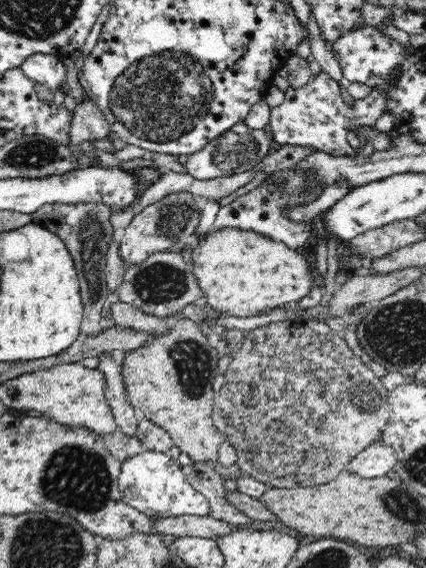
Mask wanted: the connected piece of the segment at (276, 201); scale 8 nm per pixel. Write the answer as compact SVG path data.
M279 170L269 176L270 181L275 181L275 179L278 183L282 181L282 185L284 185L282 192L279 188L267 188L265 184L261 184L254 190L221 207L214 219L213 230L219 231L227 228L237 228L243 231L253 231L257 234L267 236L276 242L283 242L295 250L296 247L301 247L309 239L311 227L309 226L309 222L293 222L293 220L285 218L283 211L285 211L285 207L293 207L293 205L301 205L301 203L313 201L321 193L321 190L317 188L308 196L303 196L303 194L299 196L297 193L305 185L305 178L303 178L301 172L295 170Z

